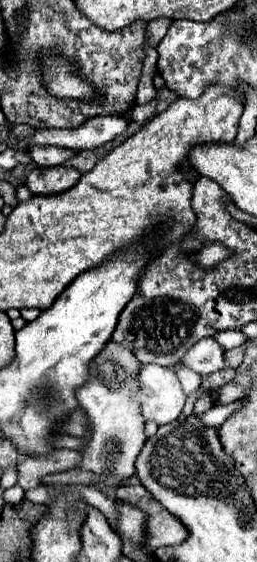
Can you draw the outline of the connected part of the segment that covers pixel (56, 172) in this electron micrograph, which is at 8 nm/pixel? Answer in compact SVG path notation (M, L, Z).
M35 167L29 175L25 185L31 189L31 193L59 193L59 191L67 191L67 187L73 187L77 181L81 179L81 173L73 167L51 167L51 169L41 169Z

